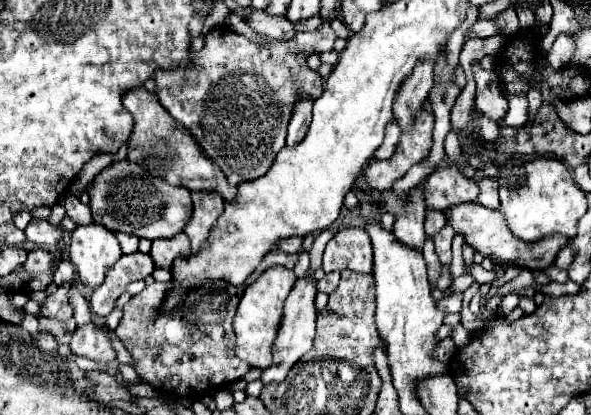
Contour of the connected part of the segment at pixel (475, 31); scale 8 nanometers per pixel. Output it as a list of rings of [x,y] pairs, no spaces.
[[[493,19],[490,20],[478,20],[471,29],[465,33],[464,41],[468,41],[469,38],[487,38],[498,33],[497,26]]]

